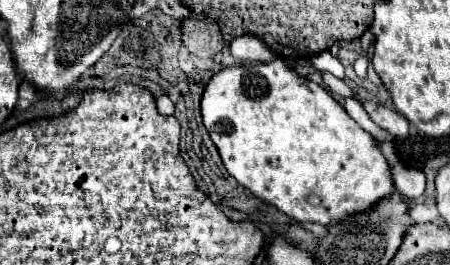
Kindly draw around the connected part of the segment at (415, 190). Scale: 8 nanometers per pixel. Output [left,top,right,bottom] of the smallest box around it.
[391,164,425,200]

